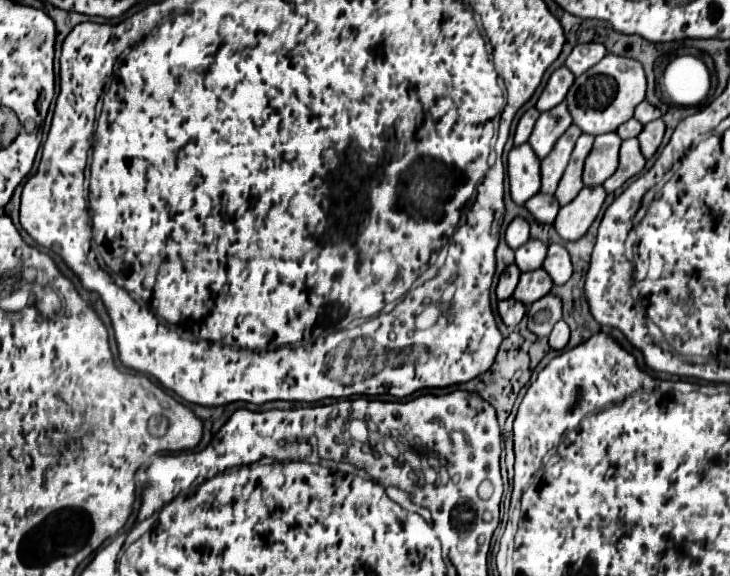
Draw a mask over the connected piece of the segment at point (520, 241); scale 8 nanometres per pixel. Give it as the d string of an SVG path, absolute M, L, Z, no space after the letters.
M514 218L508 228L506 228L506 244L512 248L512 250L518 250L518 246L524 246L530 238L530 226L524 218Z

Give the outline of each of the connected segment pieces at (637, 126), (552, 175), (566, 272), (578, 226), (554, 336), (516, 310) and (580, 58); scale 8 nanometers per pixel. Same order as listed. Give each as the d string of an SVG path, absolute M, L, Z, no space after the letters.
M632 118L632 120L624 122L624 124L616 130L616 134L618 134L622 140L628 140L628 138L636 138L636 136L640 134L640 130L642 130L642 124Z
M570 126L562 138L556 142L556 146L552 148L552 152L542 160L542 166L540 166L540 174L542 174L542 188L540 192L544 194L554 194L556 192L556 186L564 174L564 168L570 160L570 154L574 150L574 144L580 136L580 128L578 126Z
M550 244L548 246L548 256L542 264L544 270L548 270L552 282L556 286L568 282L568 278L572 276L572 262L570 262L570 254L566 252L564 246L560 244Z
M592 186L592 188L582 188L580 194L566 206L560 208L554 228L564 240L578 240L586 234L594 218L598 216L602 204L604 204L606 192L602 186Z
M564 320L556 322L556 326L554 326L552 332L550 332L550 348L554 348L554 350L562 350L562 348L568 344L568 338L570 338L568 324L566 324Z
M506 298L498 302L498 314L506 326L516 326L526 312L526 306L514 298Z
M578 44L570 56L566 58L566 66L574 76L584 74L592 66L596 66L606 56L606 48L602 44Z

